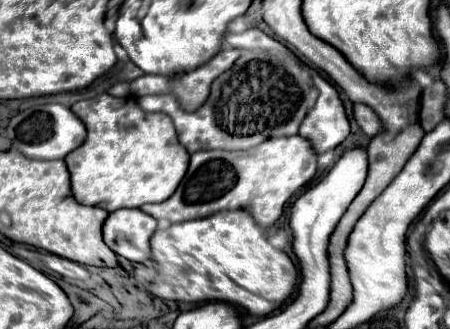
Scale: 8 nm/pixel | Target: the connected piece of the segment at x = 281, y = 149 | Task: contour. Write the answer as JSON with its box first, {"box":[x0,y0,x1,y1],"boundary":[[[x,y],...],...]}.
{"box":[141,135,317,227],"boundary":[[[299,135],[267,139],[247,151],[197,151],[191,155],[189,169],[177,191],[163,203],[143,205],[141,211],[155,219],[181,223],[203,219],[225,209],[245,209],[259,227],[269,227],[281,217],[283,207],[291,195],[307,181],[311,181],[315,171],[317,155]]]}

